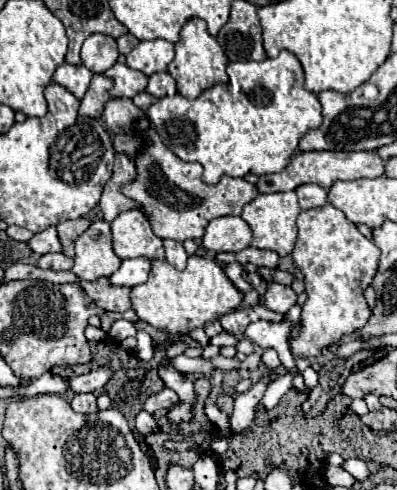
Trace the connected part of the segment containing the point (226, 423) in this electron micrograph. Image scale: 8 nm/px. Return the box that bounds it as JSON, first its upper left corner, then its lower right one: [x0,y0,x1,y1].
[206,401,230,429]

